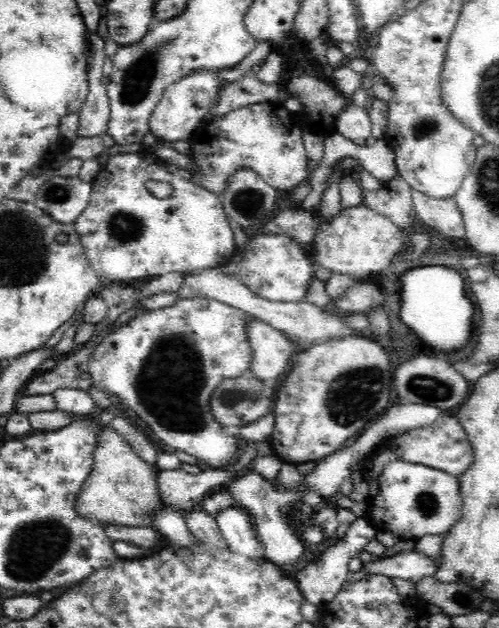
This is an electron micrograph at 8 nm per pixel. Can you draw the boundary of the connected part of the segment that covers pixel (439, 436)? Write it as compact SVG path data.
M439 416L435 419L431 426L425 426L417 429L412 429L397 438L391 438L387 442L379 445L372 455L367 455L365 462L362 464L361 472L364 479L375 479L379 482L379 477L384 466L389 465L396 460L403 462L411 462L437 468L448 474L459 477L464 474L473 463L474 450L471 442L468 440L468 435L464 432L462 424L453 416Z

